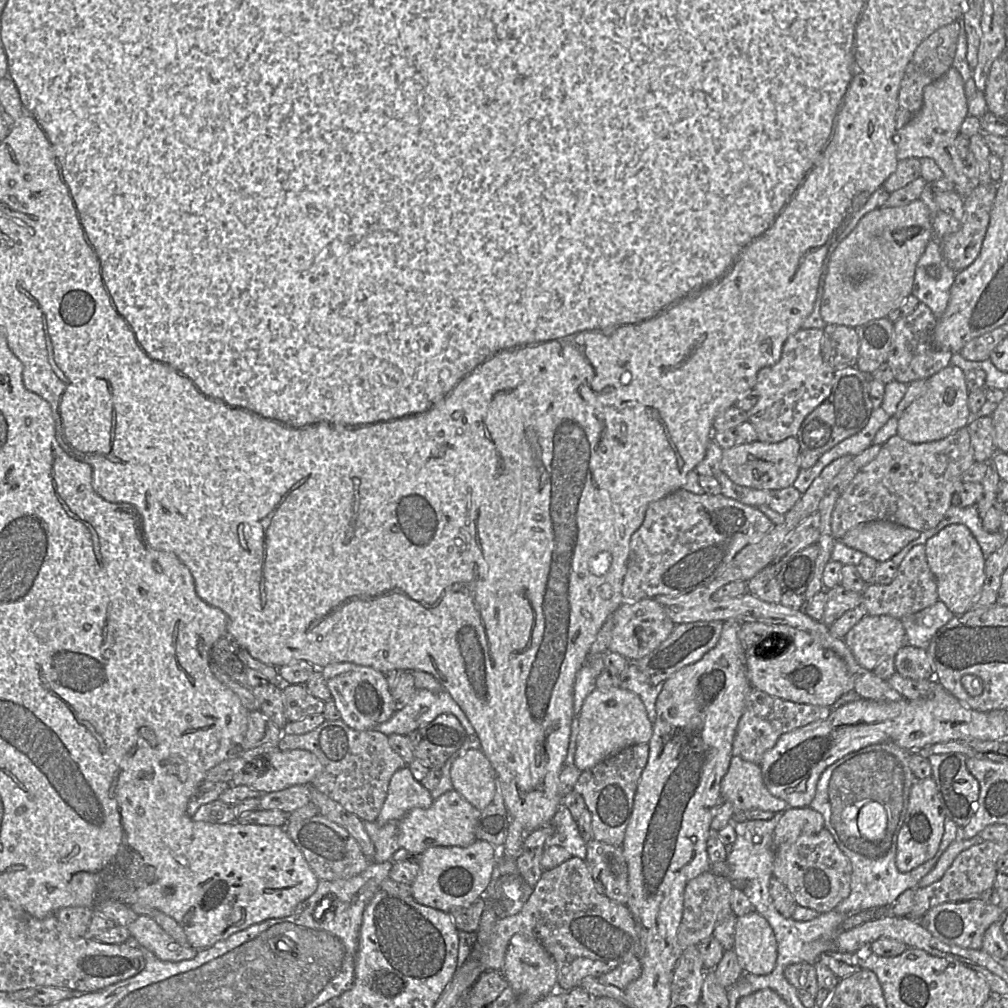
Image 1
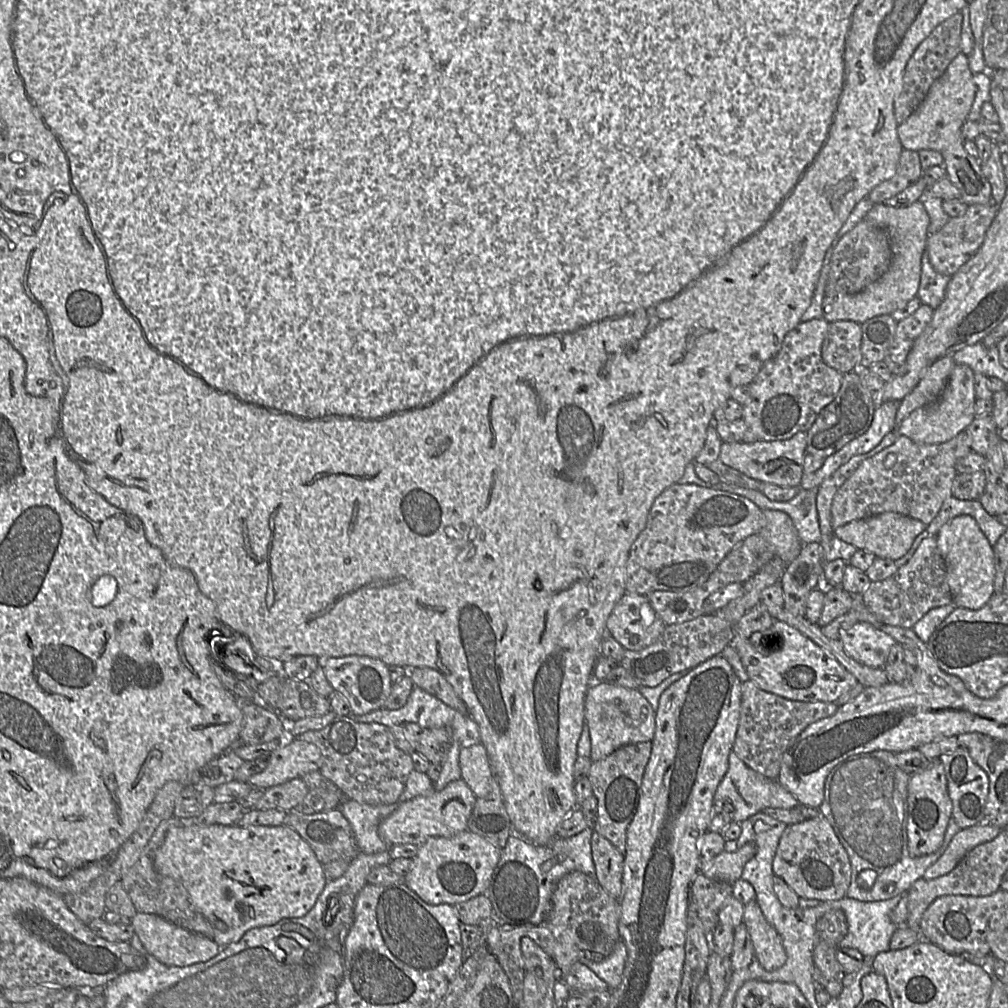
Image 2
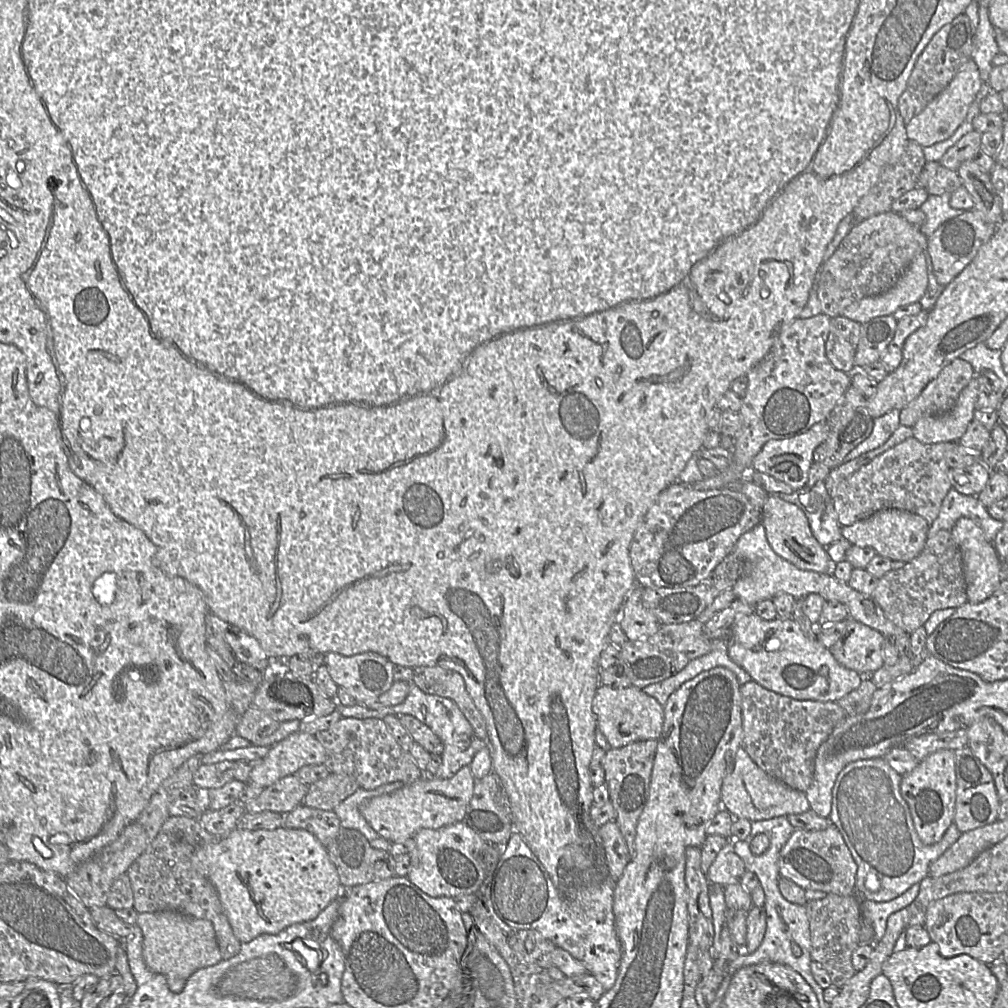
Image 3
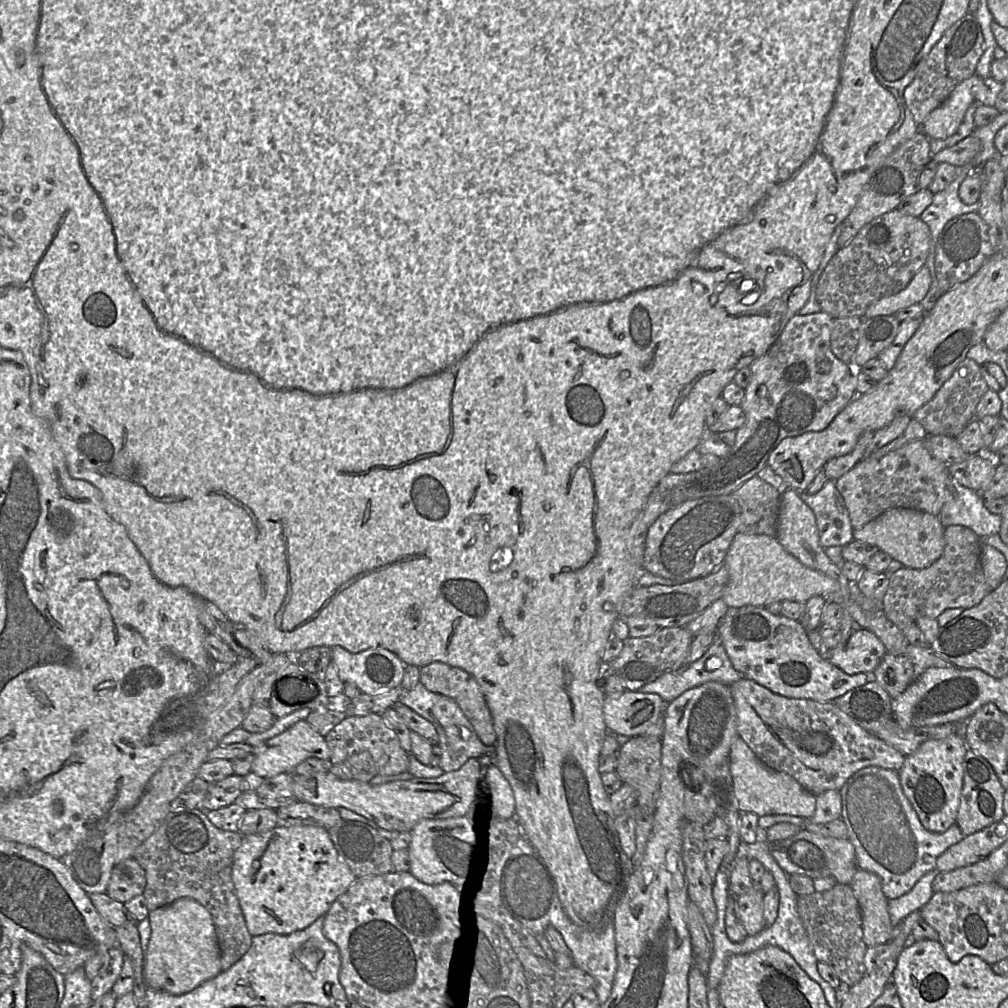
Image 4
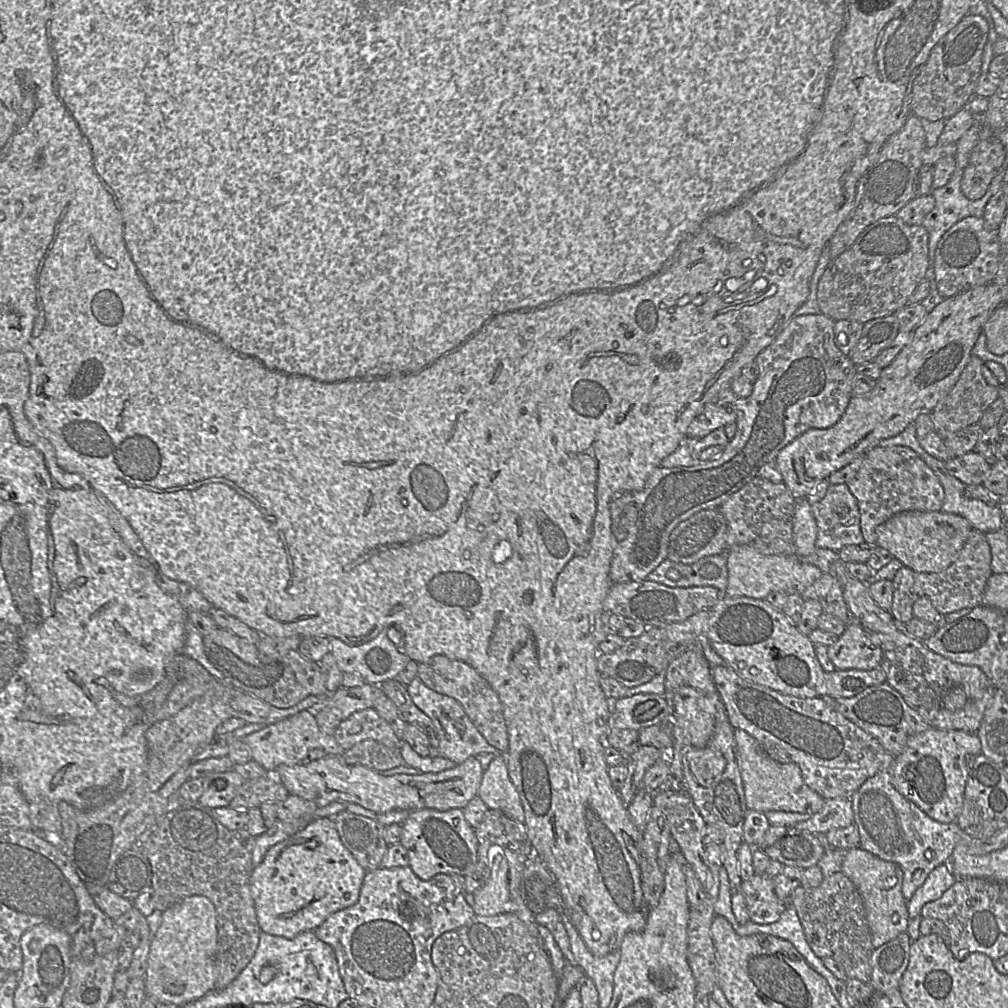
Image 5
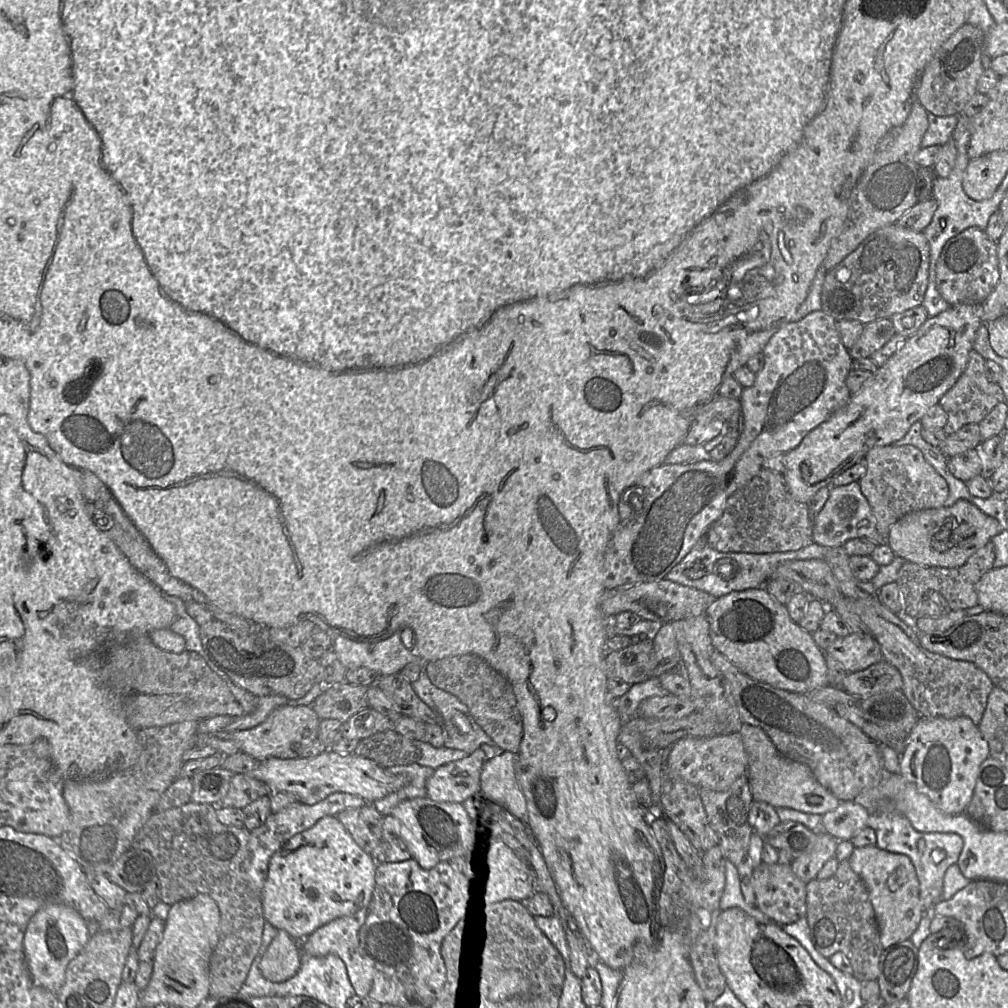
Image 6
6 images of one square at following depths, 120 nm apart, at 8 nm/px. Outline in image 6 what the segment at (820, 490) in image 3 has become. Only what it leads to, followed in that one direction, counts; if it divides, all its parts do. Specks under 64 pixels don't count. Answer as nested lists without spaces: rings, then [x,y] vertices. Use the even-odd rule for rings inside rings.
[[[858,482],[834,486],[823,508],[814,516],[813,542],[825,548],[843,546],[856,538],[868,538],[877,545],[887,544],[876,529],[876,518]]]

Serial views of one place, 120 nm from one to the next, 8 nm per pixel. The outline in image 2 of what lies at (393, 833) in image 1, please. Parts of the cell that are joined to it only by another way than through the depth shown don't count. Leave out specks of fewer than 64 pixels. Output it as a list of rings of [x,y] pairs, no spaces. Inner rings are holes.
[[[343,799],[337,808],[349,822],[360,852],[374,854],[390,848],[379,836],[378,826],[397,806],[398,803],[373,806],[352,799]]]

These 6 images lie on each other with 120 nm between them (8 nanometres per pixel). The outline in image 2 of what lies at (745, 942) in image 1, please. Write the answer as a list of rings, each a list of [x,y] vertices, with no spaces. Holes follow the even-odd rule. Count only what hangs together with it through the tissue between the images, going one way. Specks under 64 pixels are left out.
[[[755,900],[744,907],[743,924],[751,938],[754,958],[766,971],[775,971],[786,961],[782,939],[775,928],[766,920]]]

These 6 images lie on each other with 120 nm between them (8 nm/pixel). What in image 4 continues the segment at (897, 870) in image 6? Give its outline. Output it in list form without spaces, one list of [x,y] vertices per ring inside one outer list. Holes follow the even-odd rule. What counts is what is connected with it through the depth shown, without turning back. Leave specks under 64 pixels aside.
[[[858,868],[850,883],[862,914],[862,930],[865,944],[876,946],[890,941],[894,936],[888,901],[882,890],[880,878]]]

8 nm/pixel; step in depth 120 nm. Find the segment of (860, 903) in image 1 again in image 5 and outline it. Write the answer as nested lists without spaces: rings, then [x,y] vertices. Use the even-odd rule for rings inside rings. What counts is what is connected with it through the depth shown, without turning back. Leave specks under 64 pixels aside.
[[[889,770],[868,778],[850,799],[854,824],[860,835],[859,846],[883,860],[900,866],[903,872],[902,893],[907,901],[933,869],[950,861],[955,846],[964,835],[957,822],[936,821],[902,795],[896,788]]]

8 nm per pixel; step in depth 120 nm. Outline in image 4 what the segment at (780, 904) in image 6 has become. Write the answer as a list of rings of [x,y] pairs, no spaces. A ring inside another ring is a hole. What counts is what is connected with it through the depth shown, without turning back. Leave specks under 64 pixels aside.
[[[753,883],[747,892],[735,899],[735,915],[749,936],[766,928],[763,915],[764,895],[761,888]]]

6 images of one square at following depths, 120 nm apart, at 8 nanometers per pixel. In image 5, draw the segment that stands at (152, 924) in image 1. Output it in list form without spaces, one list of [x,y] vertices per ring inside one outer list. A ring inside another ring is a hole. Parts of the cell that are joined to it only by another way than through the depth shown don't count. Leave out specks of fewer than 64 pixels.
[[[192,895],[162,912],[162,922],[151,938],[146,994],[165,1004],[181,1005],[201,998],[214,989],[217,978],[216,909],[209,898]]]

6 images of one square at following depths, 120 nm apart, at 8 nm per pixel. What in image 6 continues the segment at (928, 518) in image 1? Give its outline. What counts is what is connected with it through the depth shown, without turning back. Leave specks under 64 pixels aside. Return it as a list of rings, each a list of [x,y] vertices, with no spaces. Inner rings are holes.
[[[891,444],[891,445],[874,447],[866,454],[865,459],[866,459],[866,463],[867,463],[867,471],[866,471],[866,474],[858,481],[858,483],[860,485],[861,492],[866,497],[867,501],[869,502],[869,505],[872,509],[872,512],[875,515],[876,529],[879,532],[879,534],[883,538],[885,538],[886,543],[887,543],[887,536],[889,534],[890,527],[903,516],[905,516],[911,512],[932,509],[932,508],[940,508],[940,507],[944,506],[945,501],[947,500],[947,498],[949,496],[949,486],[948,486],[946,480],[935,470],[935,468],[931,464],[929,464],[926,461],[922,452],[915,446],[913,446],[913,445],[893,446]]]

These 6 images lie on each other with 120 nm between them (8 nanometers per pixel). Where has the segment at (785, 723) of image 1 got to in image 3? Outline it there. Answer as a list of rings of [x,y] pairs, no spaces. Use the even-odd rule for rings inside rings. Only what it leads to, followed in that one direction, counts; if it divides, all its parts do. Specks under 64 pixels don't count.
[[[751,680],[740,686],[742,739],[741,747],[750,758],[773,779],[805,792],[813,781],[814,758],[820,745],[829,737],[846,712],[833,701],[802,701],[783,696]]]

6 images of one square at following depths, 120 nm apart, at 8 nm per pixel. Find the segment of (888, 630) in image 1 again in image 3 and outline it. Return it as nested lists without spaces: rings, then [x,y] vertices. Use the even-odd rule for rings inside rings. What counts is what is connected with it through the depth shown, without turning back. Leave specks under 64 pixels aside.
[[[847,619],[845,631],[829,650],[842,666],[861,675],[870,675],[884,665],[886,640],[879,631]]]

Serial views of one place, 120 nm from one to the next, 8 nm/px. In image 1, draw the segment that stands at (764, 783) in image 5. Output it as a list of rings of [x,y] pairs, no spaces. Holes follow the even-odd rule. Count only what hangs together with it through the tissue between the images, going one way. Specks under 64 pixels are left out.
[[[735,755],[732,756],[729,768],[721,780],[720,795],[721,799],[732,803],[735,812],[760,809],[781,814],[788,808],[784,800],[773,796],[766,788],[759,764],[751,763]]]

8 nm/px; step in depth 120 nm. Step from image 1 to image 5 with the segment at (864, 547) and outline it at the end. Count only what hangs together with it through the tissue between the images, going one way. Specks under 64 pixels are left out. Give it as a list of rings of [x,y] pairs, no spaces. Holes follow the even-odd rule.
[[[905,511],[876,527],[876,544],[889,551],[896,559],[916,572],[939,573],[958,557],[972,527],[957,514],[940,511]]]

